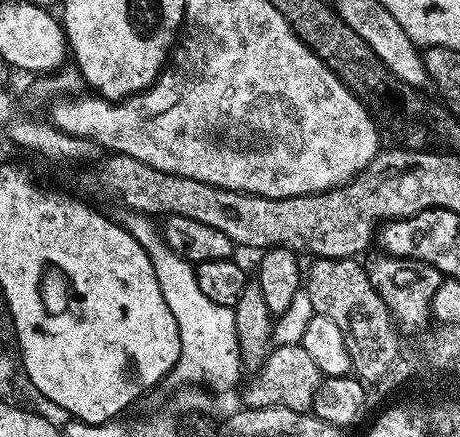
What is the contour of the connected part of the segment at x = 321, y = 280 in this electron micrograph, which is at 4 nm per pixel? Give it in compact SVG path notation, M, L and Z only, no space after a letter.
M320 257L312 262L311 270L305 273L305 288L316 314L333 319L341 327L355 377L365 383L370 377L379 376L394 357L395 340L401 334L381 295L369 283L369 276L358 260Z

